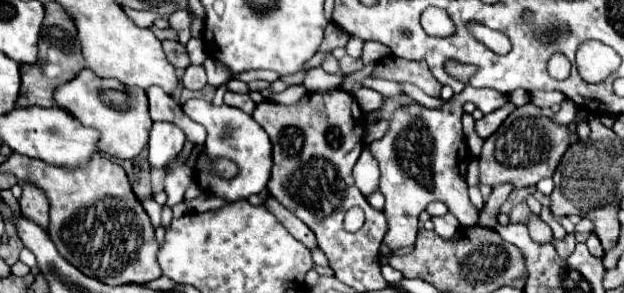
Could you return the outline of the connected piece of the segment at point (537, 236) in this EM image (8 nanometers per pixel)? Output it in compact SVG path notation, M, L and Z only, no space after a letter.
M533 215L527 223L529 227L529 235L535 243L551 243L551 227L547 223L543 223L537 215Z

